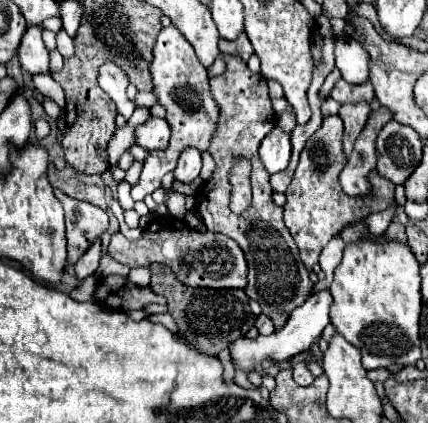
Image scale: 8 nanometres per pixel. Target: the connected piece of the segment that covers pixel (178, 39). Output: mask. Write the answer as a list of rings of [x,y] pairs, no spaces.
[[[168,26],[168,28],[160,30],[156,46],[154,46],[154,60],[152,60],[150,70],[152,70],[152,80],[154,80],[154,94],[158,96],[158,104],[162,104],[166,108],[166,120],[172,128],[172,138],[170,138],[168,150],[164,150],[164,152],[154,150],[148,156],[148,160],[144,162],[140,182],[136,186],[132,186],[134,202],[144,200],[144,196],[148,196],[156,188],[160,188],[162,176],[166,172],[174,170],[178,156],[184,148],[194,146],[204,152],[210,144],[210,138],[216,130],[216,120],[218,120],[218,106],[210,96],[206,68],[198,62],[194,48],[182,36],[182,32],[176,30],[176,26]]]

